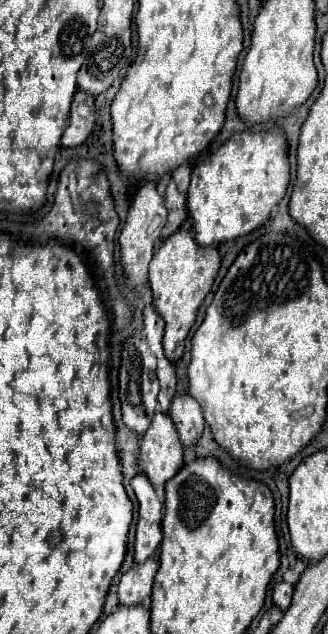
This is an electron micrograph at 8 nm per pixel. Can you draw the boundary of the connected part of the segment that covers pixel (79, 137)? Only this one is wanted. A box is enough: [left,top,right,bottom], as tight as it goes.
[61,91,95,147]

